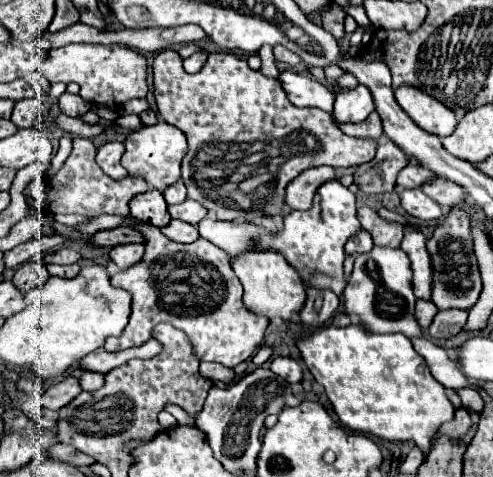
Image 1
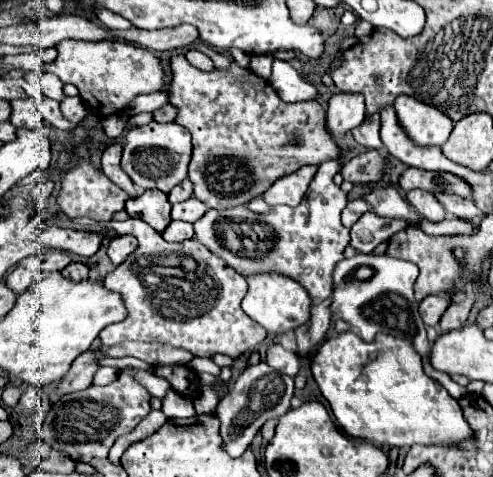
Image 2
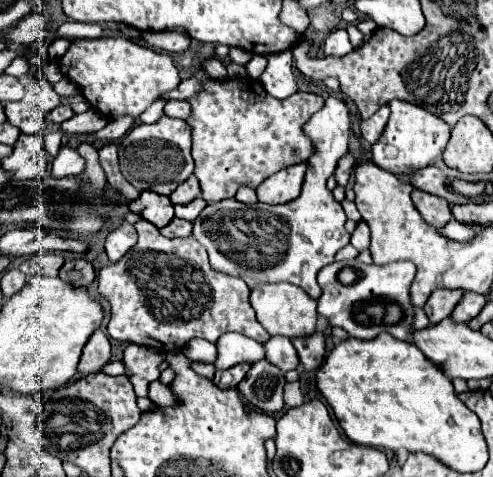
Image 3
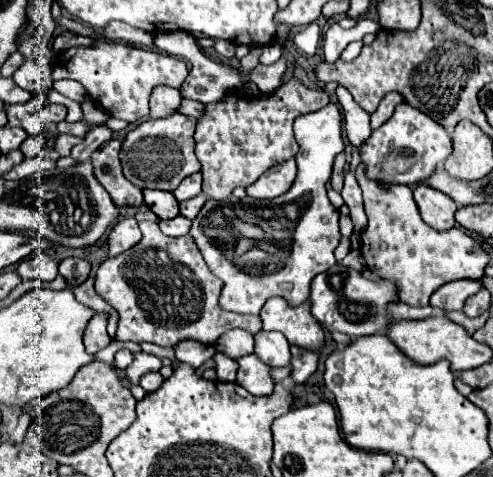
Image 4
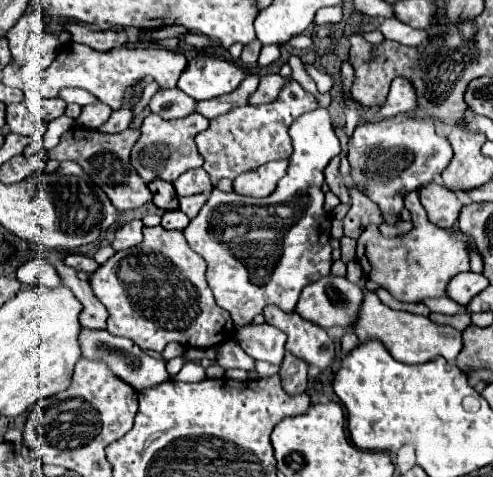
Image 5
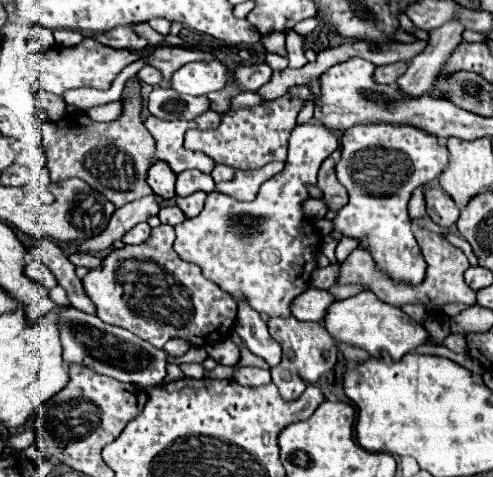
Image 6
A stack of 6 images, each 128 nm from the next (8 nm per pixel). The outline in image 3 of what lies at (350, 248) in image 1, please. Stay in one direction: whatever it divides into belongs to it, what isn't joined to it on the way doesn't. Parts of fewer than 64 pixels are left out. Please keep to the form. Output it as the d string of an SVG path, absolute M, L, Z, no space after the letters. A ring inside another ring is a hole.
M450 220L444 228L440 228L438 230L442 236L446 236L446 238L452 238L452 240L460 240L460 242L466 242L466 240L472 240L472 236L476 234L470 226L466 226L466 224L462 224L462 222L458 222L458 220ZM358 222L356 230L352 232L352 242L350 242L356 250L366 250L370 246L370 228L366 222Z

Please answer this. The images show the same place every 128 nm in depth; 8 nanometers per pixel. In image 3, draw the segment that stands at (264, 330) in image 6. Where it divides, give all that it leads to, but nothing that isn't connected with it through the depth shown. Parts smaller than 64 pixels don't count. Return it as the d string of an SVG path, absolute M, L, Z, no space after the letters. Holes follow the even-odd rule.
M272 336L266 344L266 360L274 366L278 366L282 372L288 370L296 370L298 368L298 354L296 348L292 346L292 342L284 336Z

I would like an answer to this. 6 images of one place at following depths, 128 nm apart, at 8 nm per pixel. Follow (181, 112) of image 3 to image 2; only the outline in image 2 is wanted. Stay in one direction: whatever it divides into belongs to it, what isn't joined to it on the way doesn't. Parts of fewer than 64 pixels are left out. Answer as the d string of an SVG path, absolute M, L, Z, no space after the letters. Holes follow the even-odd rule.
M164 104L162 108L158 108L158 110L152 112L152 118L154 118L156 122L174 122L174 118L176 118L176 108L172 108L172 104Z

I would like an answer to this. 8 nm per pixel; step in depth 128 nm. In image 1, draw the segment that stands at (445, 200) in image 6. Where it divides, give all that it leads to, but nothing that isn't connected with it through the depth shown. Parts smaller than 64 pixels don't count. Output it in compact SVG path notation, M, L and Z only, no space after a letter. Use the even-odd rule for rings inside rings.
M422 188L402 190L400 192L400 204L410 216L420 218L420 220L438 220L444 214L442 208L422 192Z

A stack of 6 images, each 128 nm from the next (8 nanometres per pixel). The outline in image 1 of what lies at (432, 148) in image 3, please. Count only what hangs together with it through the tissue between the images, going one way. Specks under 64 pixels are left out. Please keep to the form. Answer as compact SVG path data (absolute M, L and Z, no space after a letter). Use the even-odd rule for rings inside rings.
M404 84L404 86L396 88L396 100L402 106L402 110L412 120L416 120L416 124L420 128L424 128L426 132L438 134L440 138L452 134L458 124L456 116L450 108L446 108L442 102L438 102L436 98L432 98L430 94L422 92L416 86Z

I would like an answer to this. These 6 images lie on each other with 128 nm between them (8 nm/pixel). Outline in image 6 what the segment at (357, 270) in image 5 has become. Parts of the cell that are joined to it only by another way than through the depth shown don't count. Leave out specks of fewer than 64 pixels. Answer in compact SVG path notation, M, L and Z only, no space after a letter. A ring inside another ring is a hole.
M360 292L358 296L332 304L326 314L324 326L338 344L364 348L370 356L378 356L380 350L386 350L392 360L402 360L402 356L414 352L418 346L430 340L430 334L420 322L412 320L400 308L382 302L374 292ZM450 334L450 336L446 336L446 338L440 342L440 346L446 346L448 350L452 350L452 352L456 352L456 354L466 352L466 340L464 340L462 334Z

